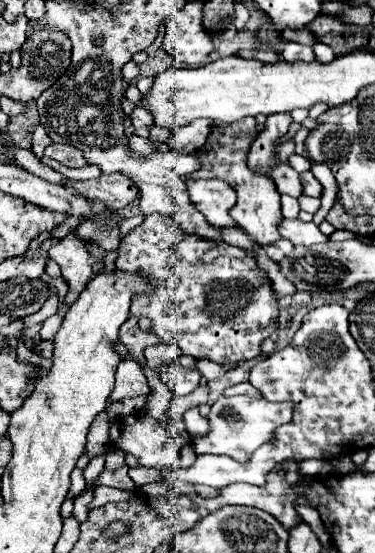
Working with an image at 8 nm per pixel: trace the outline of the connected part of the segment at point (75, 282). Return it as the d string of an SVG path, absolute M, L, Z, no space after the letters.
M70 230L66 238L50 248L50 258L62 268L62 278L68 284L68 294L62 300L64 306L72 306L88 280L98 272L96 260L88 256L88 240L78 238L76 230Z

